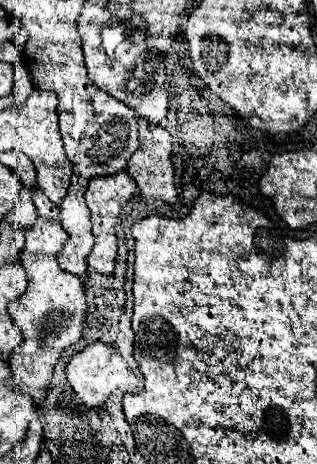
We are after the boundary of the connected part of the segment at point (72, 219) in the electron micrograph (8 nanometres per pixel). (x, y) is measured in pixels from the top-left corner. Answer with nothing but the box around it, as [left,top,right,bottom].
[58,197,94,279]

